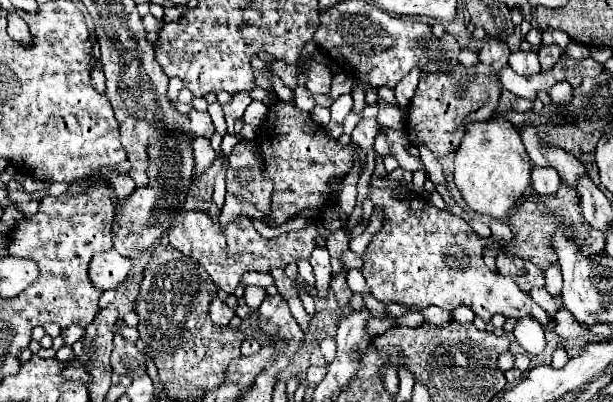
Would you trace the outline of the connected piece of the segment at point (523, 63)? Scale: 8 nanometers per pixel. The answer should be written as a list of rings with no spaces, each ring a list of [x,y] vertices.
[[[518,50],[518,52],[512,52],[510,54],[510,60],[508,60],[510,68],[522,76],[530,76],[530,74],[536,74],[540,72],[540,62],[538,62],[538,56],[536,52],[524,52],[524,50]]]

